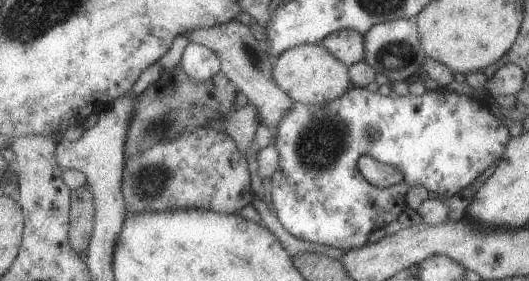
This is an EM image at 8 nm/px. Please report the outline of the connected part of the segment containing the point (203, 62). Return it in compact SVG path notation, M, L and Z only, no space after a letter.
M188 42L181 54L179 64L188 78L203 82L220 72L220 61L207 46Z

